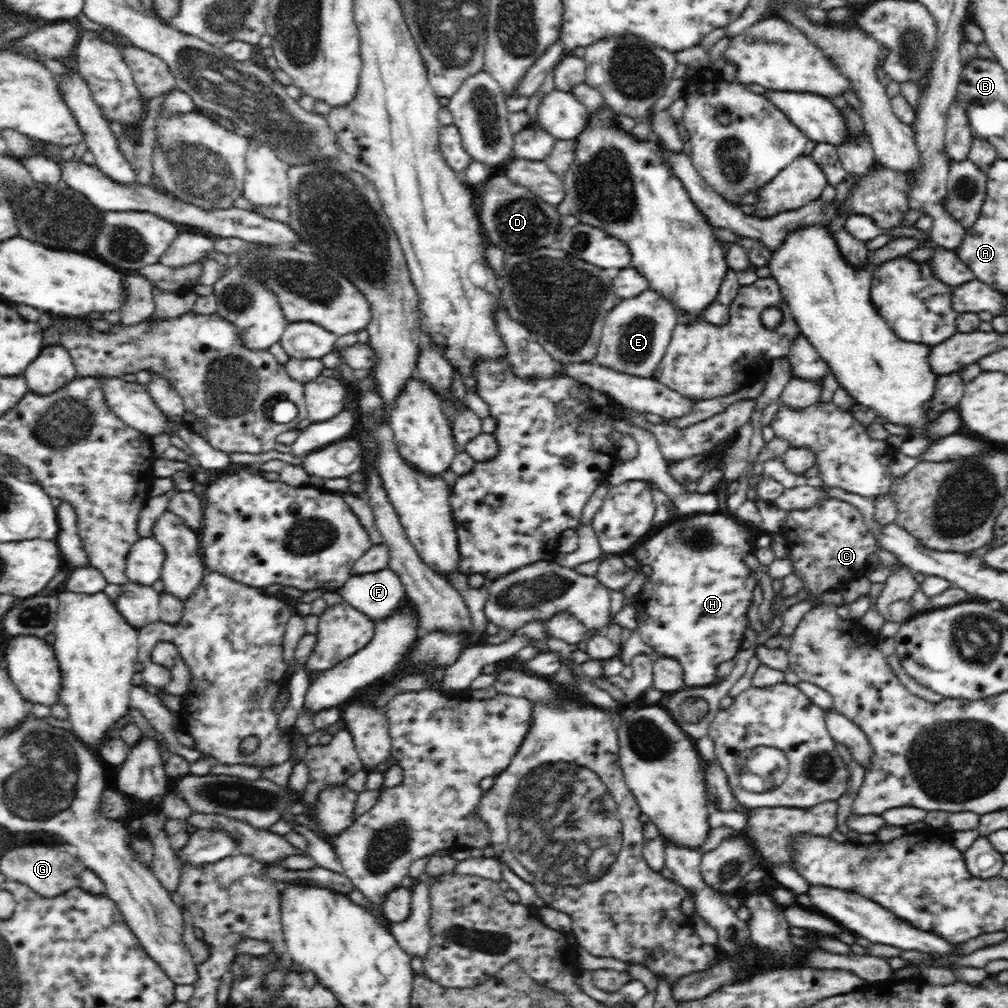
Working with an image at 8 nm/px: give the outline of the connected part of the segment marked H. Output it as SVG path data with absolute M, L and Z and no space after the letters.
M720 512L718 514L686 515L685 517L678 515L669 521L668 526L664 526L660 532L649 536L646 541L639 543L630 552L634 556L634 559L640 563L640 567L648 565L652 568L652 576L649 576L647 579L648 584L645 583L641 588L639 592L640 599L636 603L640 638L644 644L653 648L661 657L676 658L682 665L682 668L684 668L684 682L688 686L706 687L707 685L715 684L717 682L717 666L722 664L722 662L726 662L726 660L732 660L741 650L742 636L744 636L745 630L749 627L748 608L752 604L752 590L758 584L758 580L750 573L751 568L745 563L744 557L754 554L756 549L755 541L757 540L757 536L762 533L760 530L742 526L740 522L732 520L730 515L724 516Z

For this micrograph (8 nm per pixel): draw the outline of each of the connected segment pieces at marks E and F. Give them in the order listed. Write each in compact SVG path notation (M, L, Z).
M646 289L634 298L620 300L605 316L594 361L624 374L652 379L654 370L666 354L666 348L672 340L672 330L678 322L679 312L675 306L655 290Z
M388 567L350 576L338 592L343 600L374 623L386 619L407 601L400 577Z

